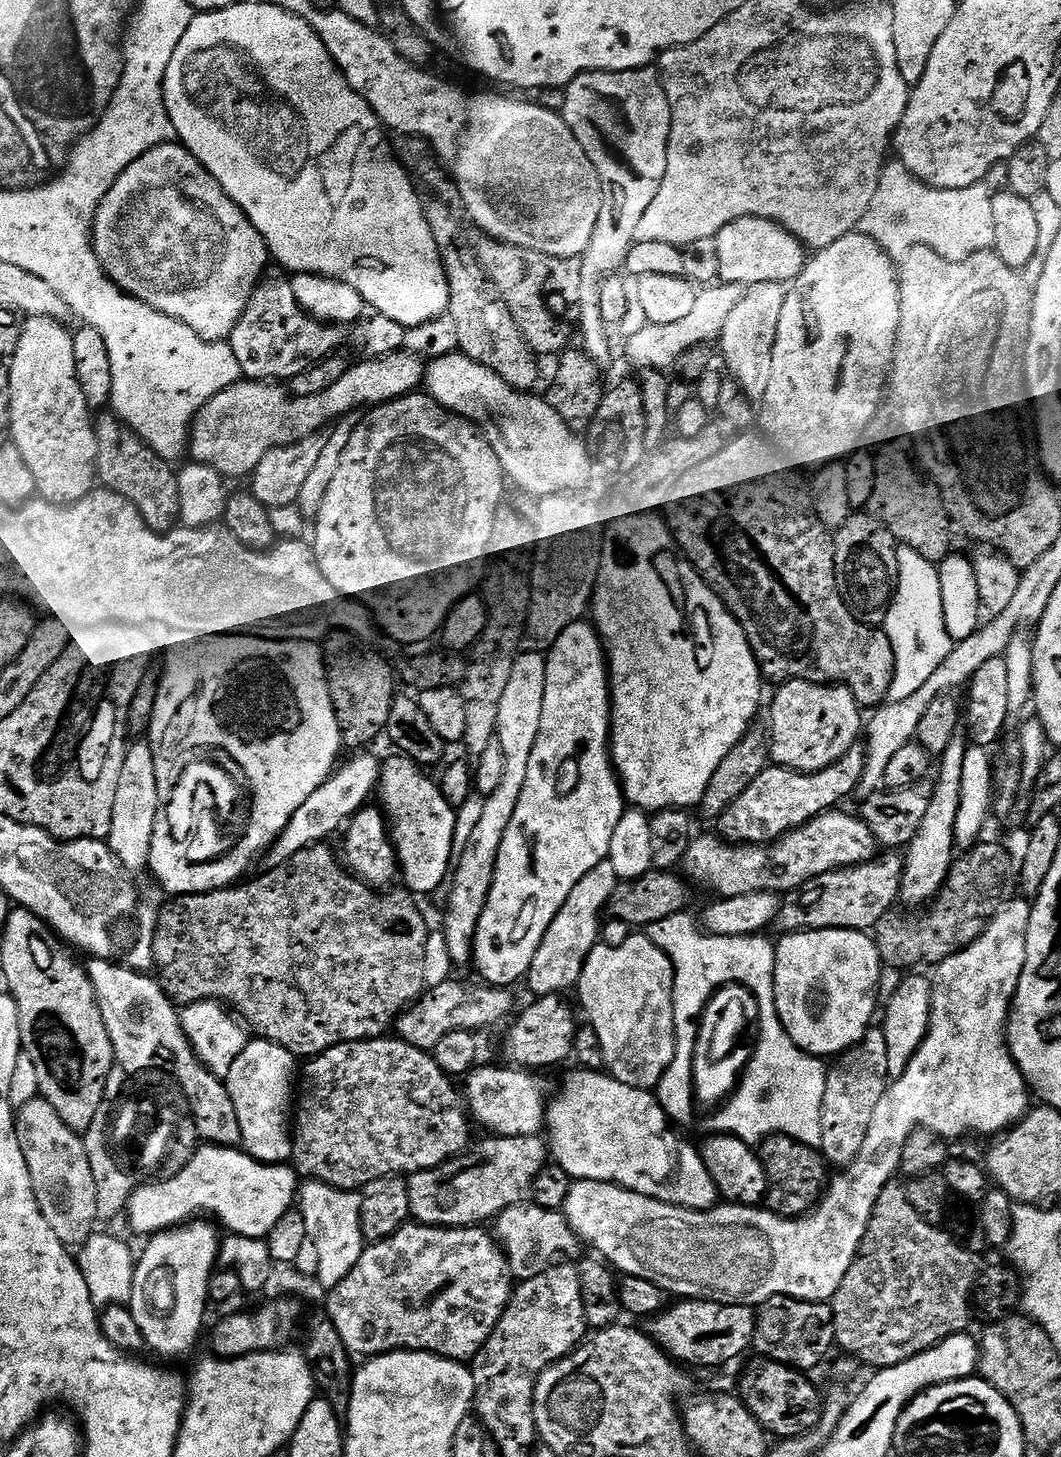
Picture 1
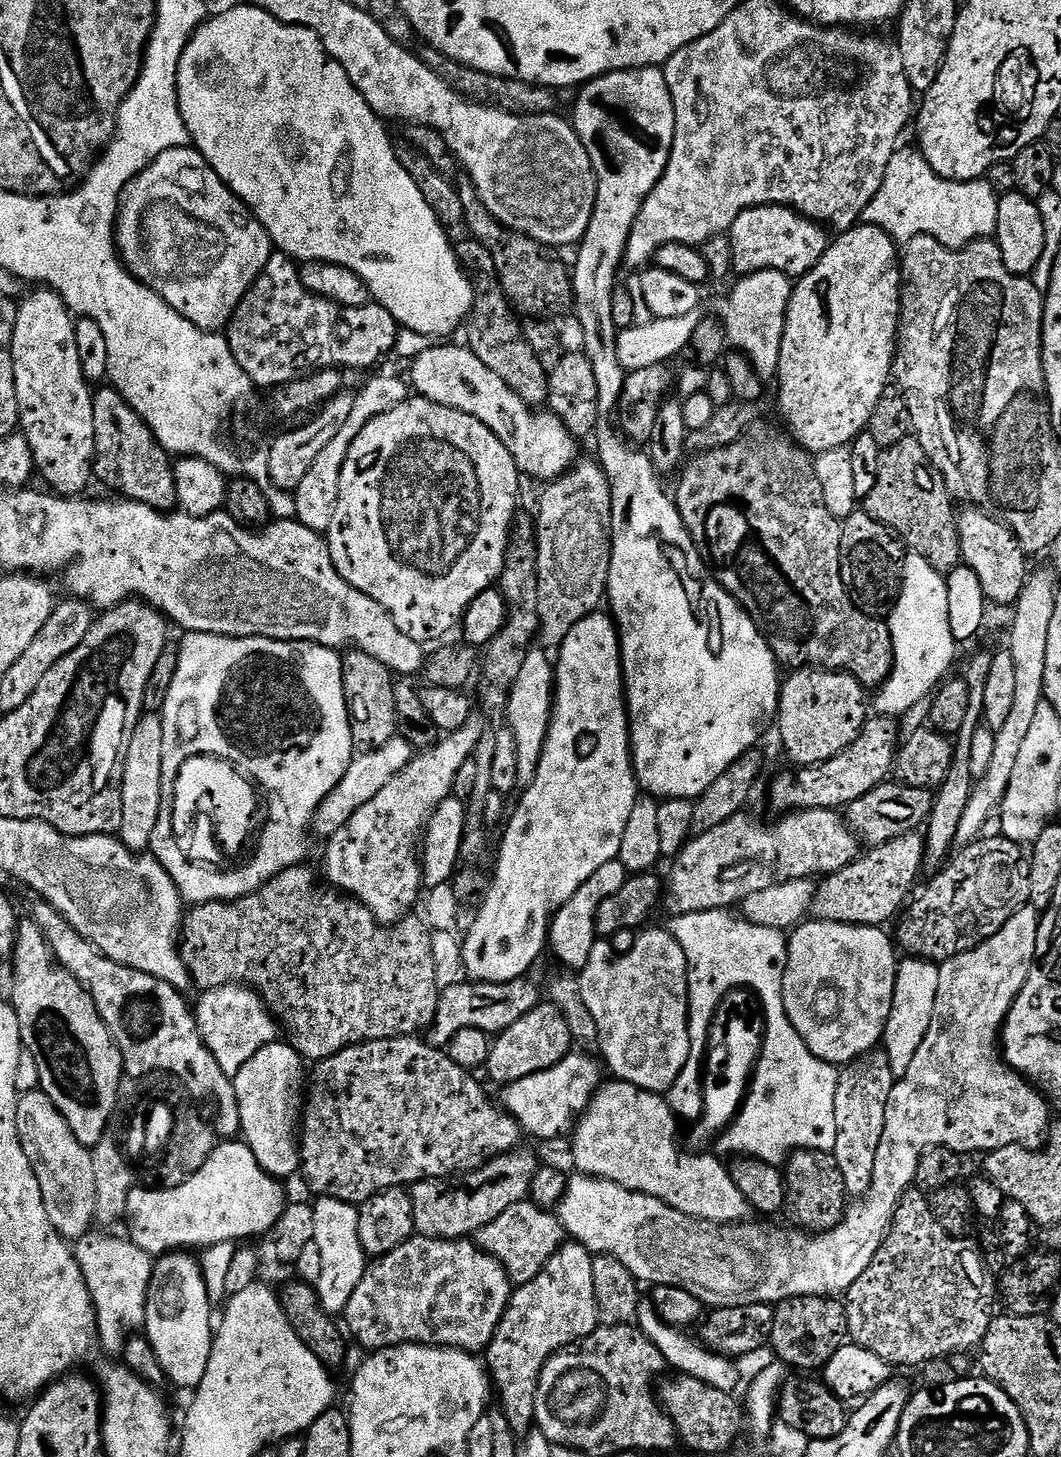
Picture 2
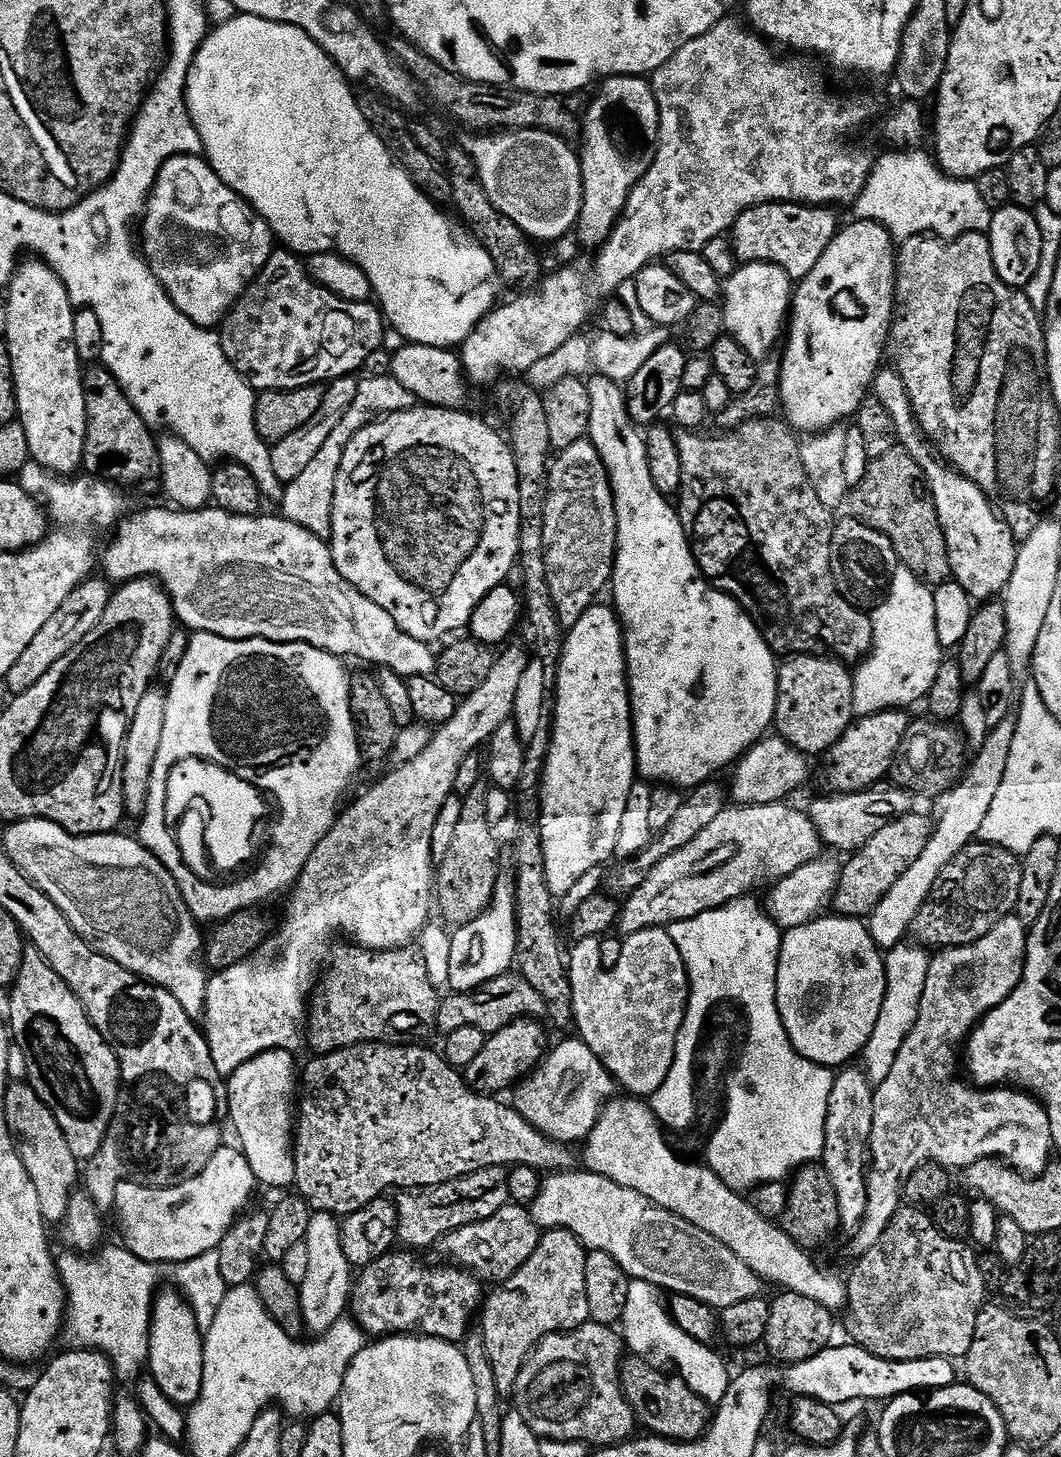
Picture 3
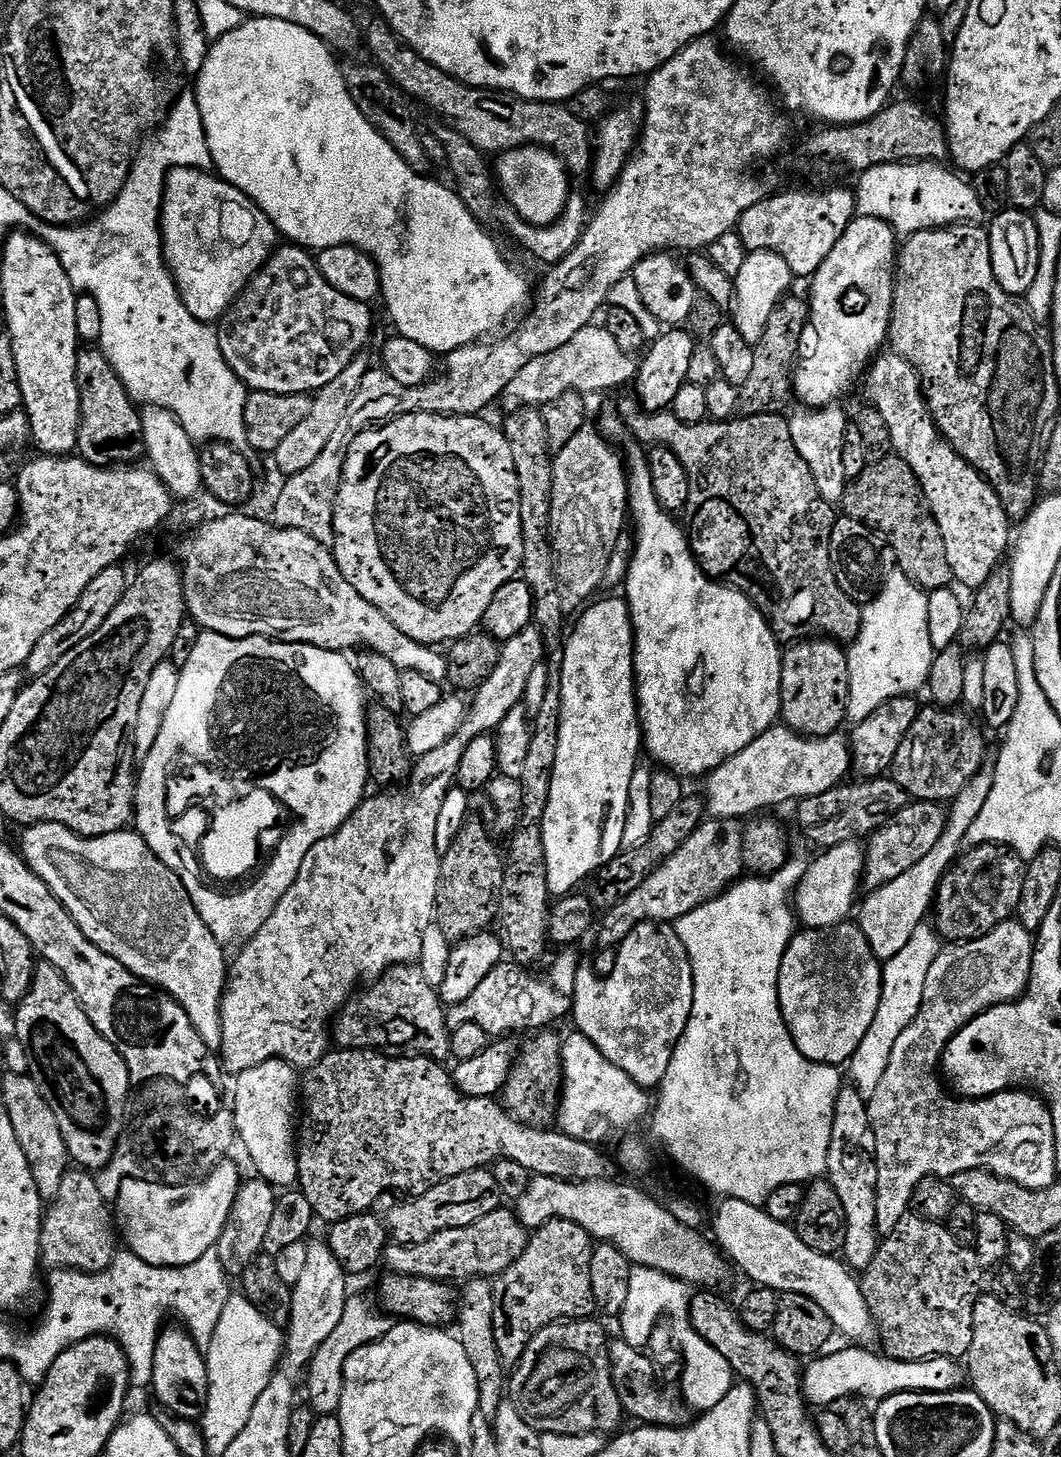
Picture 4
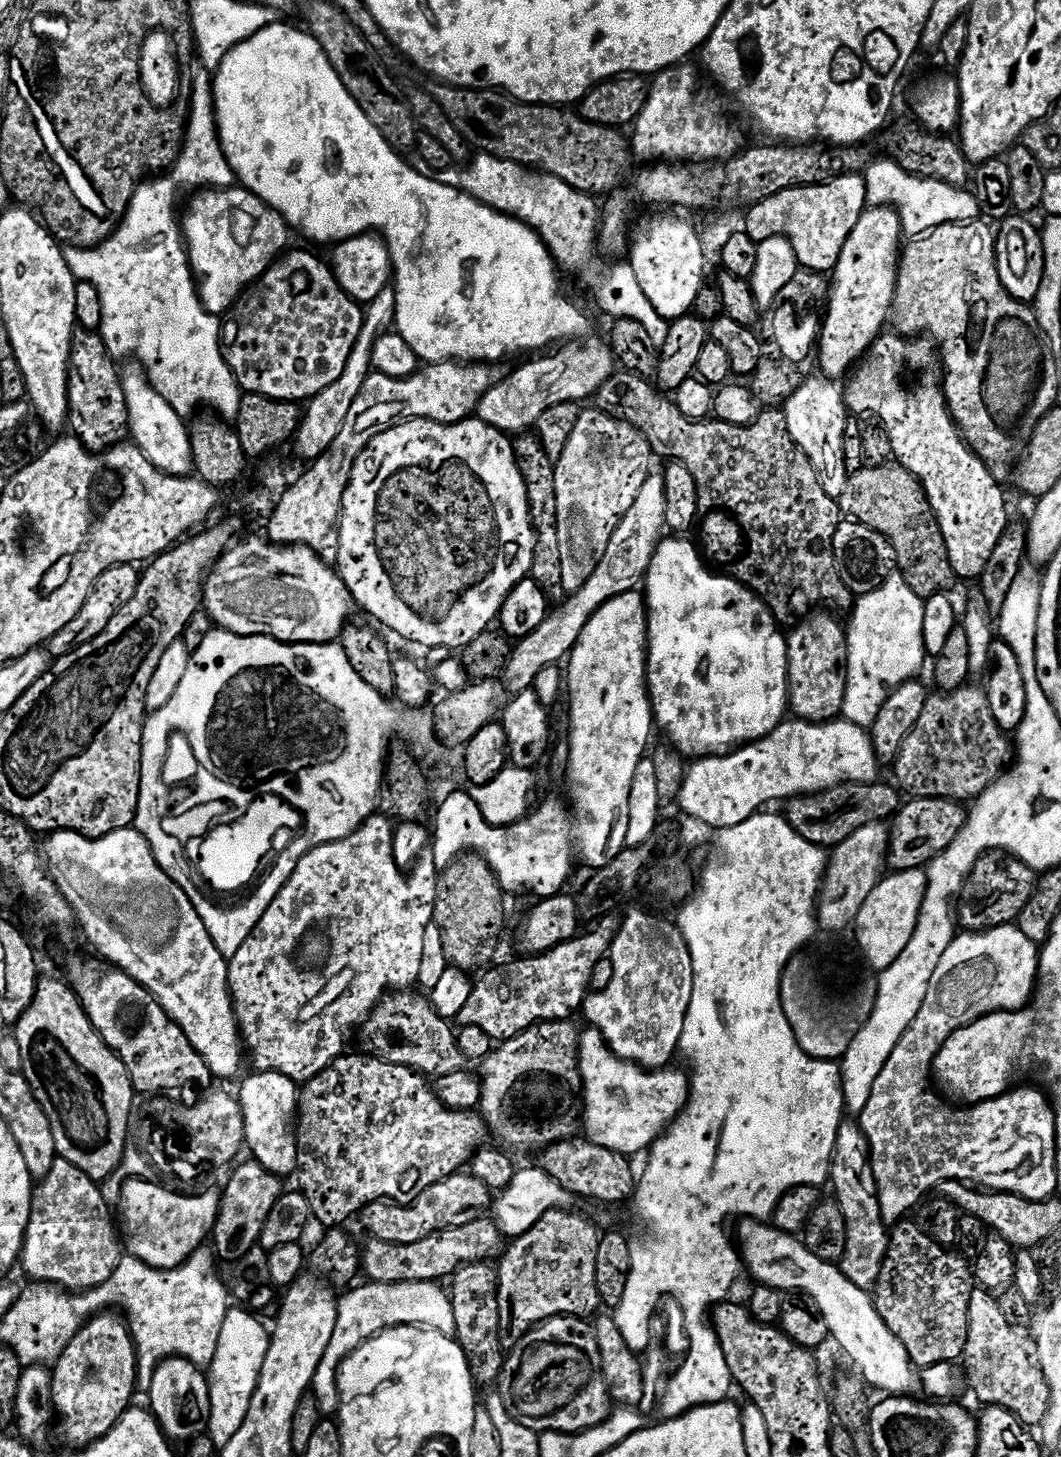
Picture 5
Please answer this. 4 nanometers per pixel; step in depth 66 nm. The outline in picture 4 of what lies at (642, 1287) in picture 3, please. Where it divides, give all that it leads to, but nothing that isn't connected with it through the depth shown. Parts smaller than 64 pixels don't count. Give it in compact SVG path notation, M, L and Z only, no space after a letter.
M643 1266L633 1267L630 1274L630 1294L626 1297L626 1306L620 1311L618 1323L620 1323L619 1335L630 1347L635 1344L644 1344L648 1340L648 1328L652 1328L652 1320L660 1316L660 1308L668 1308L672 1316L676 1316L674 1322L674 1340L684 1351L684 1393L682 1399L689 1409L703 1414L709 1412L732 1388L734 1383L734 1373L732 1367L702 1338L692 1329L692 1324L688 1321L688 1302L690 1299L690 1288L685 1281L677 1280L675 1276L667 1276L664 1272L659 1272L656 1268L645 1268Z

